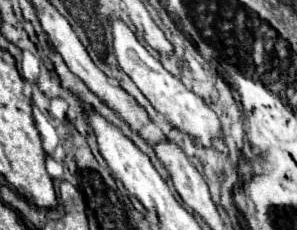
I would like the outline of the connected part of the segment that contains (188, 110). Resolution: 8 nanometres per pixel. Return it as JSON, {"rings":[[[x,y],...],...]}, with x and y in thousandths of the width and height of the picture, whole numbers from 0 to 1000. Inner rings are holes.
{"rings":[[[370,78],[370,113],[377,113],[377,165],[384,165],[384,235],[391,261],[404,278],[404,296],[444,339],[444,357],[471,383],[471,400],[498,426],[498,443],[545,487],[593,557],[620,565],[626,583],[640,583],[667,635],[714,635],[714,600],[741,583],[741,522],[721,496],[721,478],[707,478],[694,461],[694,443],[660,417],[646,391],[633,391],[599,339],[586,339],[525,243],[512,243],[451,157],[451,139],[397,78]]]}

